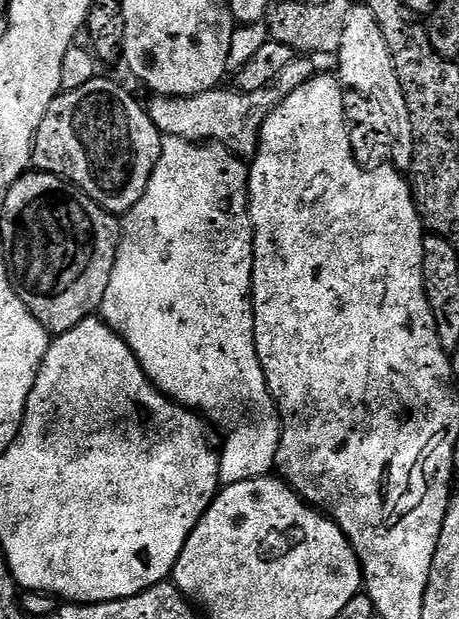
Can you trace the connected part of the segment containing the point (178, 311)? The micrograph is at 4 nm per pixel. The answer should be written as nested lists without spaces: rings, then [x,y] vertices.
[[[169,136],[163,141],[163,149],[159,155],[157,166],[151,175],[151,181],[147,187],[146,194],[141,198],[141,202],[137,202],[137,206],[133,206],[125,213],[121,220],[121,239],[119,242],[119,253],[115,259],[113,266],[113,274],[109,278],[109,286],[105,290],[105,298],[103,299],[103,307],[101,309],[101,318],[103,321],[115,331],[115,333],[124,340],[127,345],[133,350],[135,356],[139,359],[139,365],[143,367],[143,372],[147,375],[148,380],[167,397],[168,400],[174,400],[177,404],[182,404],[184,408],[198,410],[208,421],[216,420],[225,431],[228,432],[227,441],[224,442],[223,448],[221,444],[220,457],[220,475],[224,485],[236,484],[237,482],[245,482],[246,480],[256,480],[262,476],[272,475],[273,469],[276,467],[279,458],[279,433],[281,431],[281,421],[278,411],[275,406],[275,400],[271,396],[271,391],[267,389],[265,382],[265,374],[263,367],[259,361],[257,346],[255,345],[255,306],[251,302],[251,275],[253,274],[253,266],[255,265],[255,230],[251,226],[251,202],[249,199],[249,168],[245,163],[242,164],[233,153],[230,152],[230,147],[224,146],[222,143],[206,142],[206,143],[191,143],[181,138]]]

